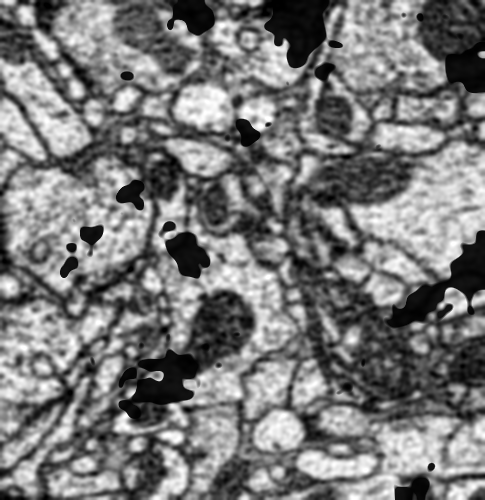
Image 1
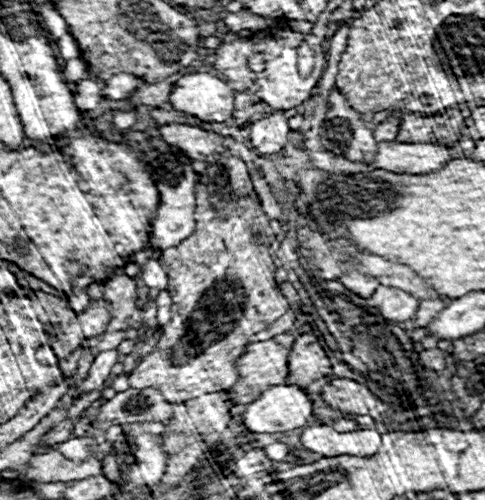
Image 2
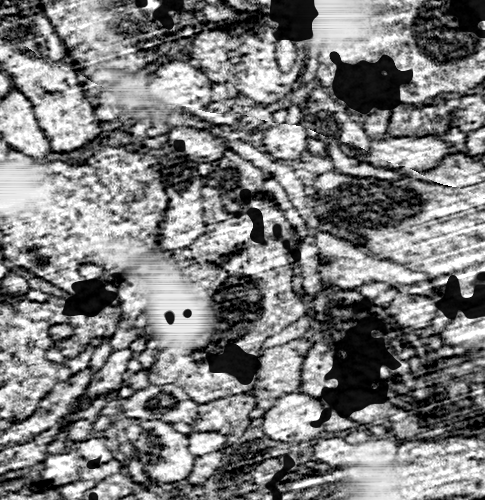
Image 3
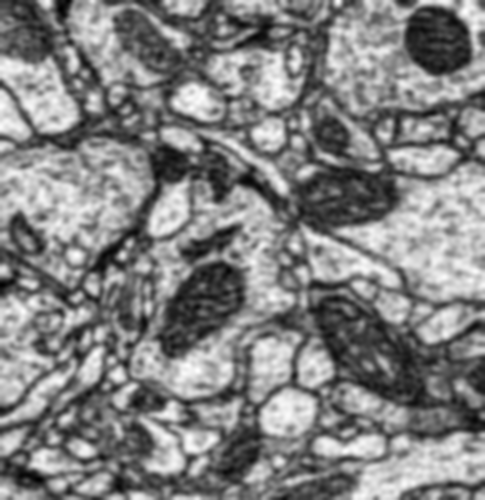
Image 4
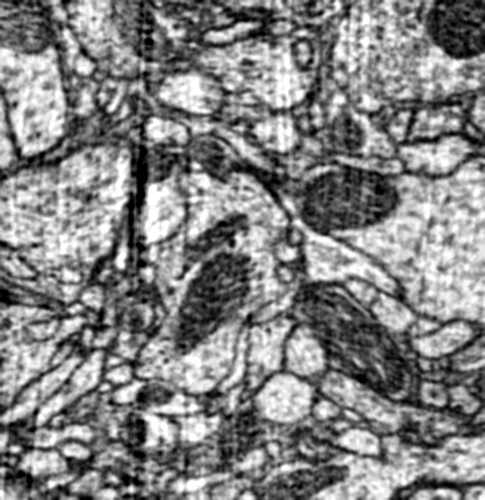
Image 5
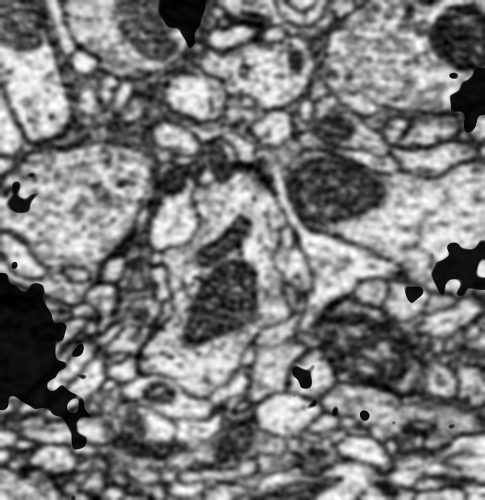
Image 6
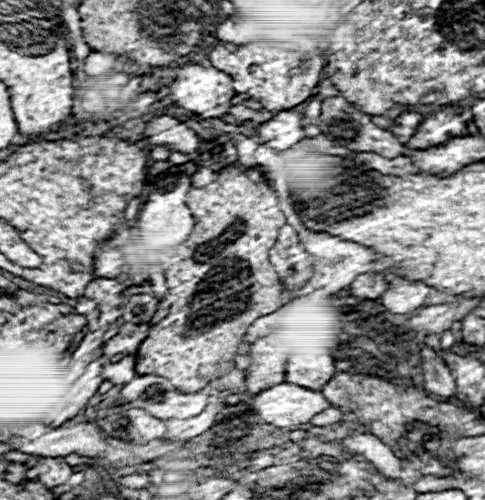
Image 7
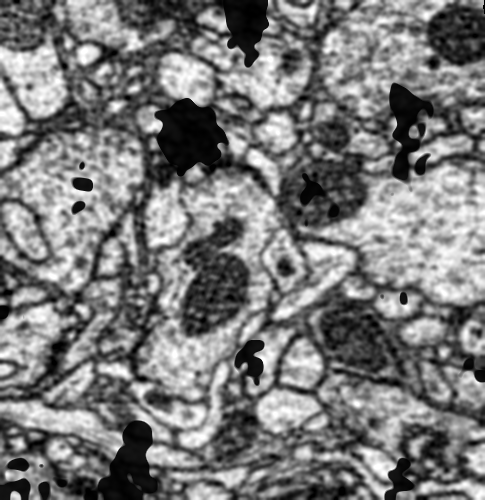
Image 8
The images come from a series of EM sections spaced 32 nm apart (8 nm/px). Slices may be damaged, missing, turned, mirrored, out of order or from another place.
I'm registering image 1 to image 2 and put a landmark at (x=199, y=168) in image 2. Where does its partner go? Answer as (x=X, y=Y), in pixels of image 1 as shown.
(x=191, y=181)

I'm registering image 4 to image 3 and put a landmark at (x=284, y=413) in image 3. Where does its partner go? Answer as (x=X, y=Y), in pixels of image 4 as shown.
(x=275, y=409)

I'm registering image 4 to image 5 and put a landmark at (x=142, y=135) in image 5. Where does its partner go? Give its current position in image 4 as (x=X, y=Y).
(x=158, y=138)

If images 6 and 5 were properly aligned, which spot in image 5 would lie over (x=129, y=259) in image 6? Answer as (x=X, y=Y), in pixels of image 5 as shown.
(x=117, y=260)

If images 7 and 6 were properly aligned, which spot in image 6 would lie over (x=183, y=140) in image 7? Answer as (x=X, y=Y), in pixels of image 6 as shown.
(x=183, y=143)

